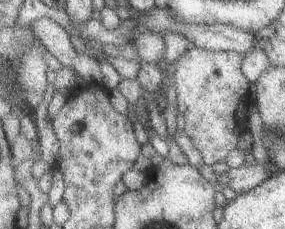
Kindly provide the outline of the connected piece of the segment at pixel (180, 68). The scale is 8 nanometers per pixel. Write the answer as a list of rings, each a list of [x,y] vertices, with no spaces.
[[[189,46],[172,63],[173,85],[178,111],[185,117],[183,133],[198,150],[203,163],[213,166],[238,147],[247,129],[247,107],[250,106],[249,80],[242,70],[245,54],[235,50],[210,50]]]

